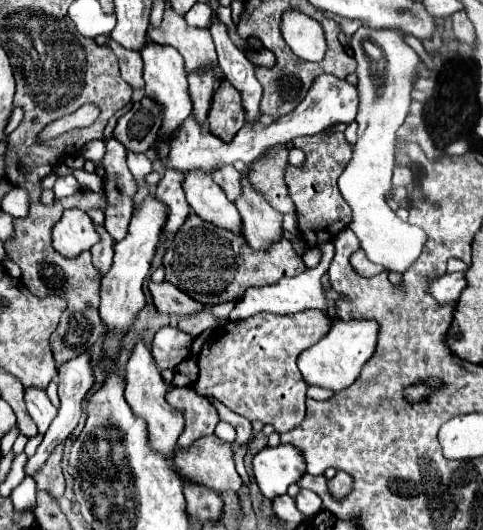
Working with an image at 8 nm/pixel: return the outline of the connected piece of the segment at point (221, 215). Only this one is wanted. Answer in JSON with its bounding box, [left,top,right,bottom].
[184,169,240,235]

